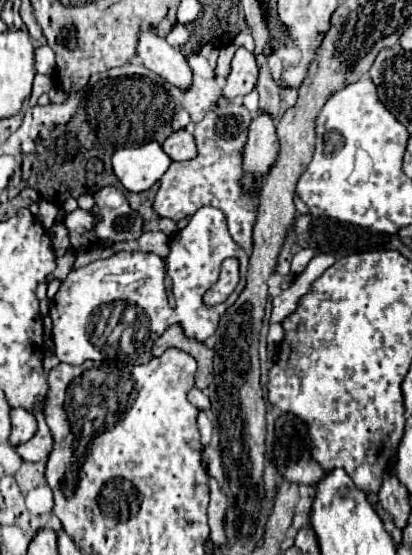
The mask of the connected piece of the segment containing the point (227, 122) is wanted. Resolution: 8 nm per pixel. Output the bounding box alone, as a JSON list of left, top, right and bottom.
[153,104,259,254]

